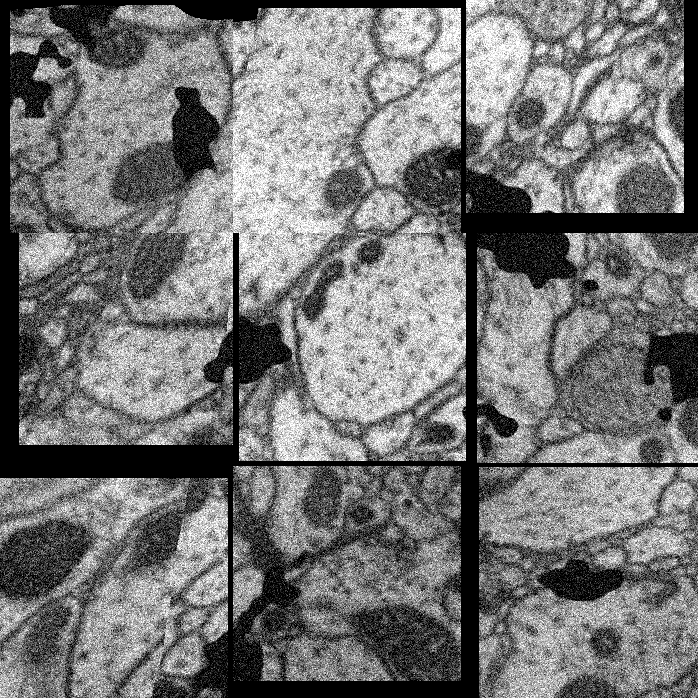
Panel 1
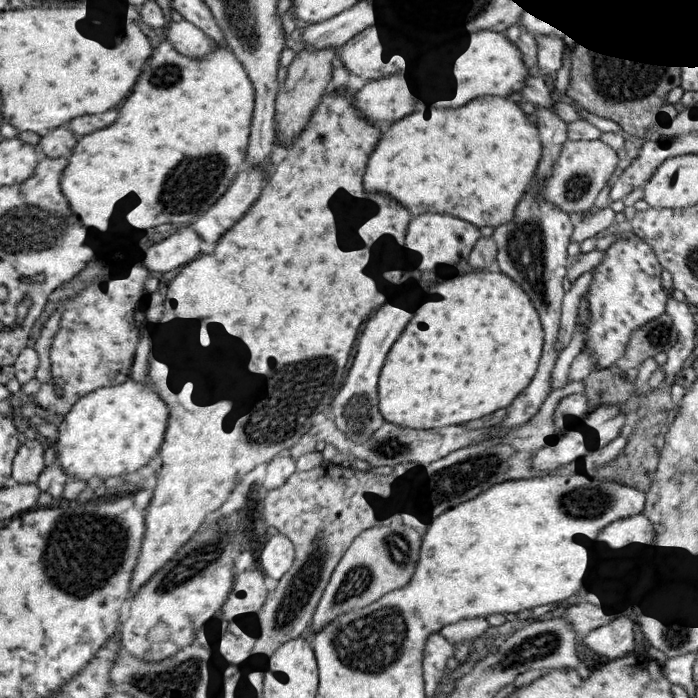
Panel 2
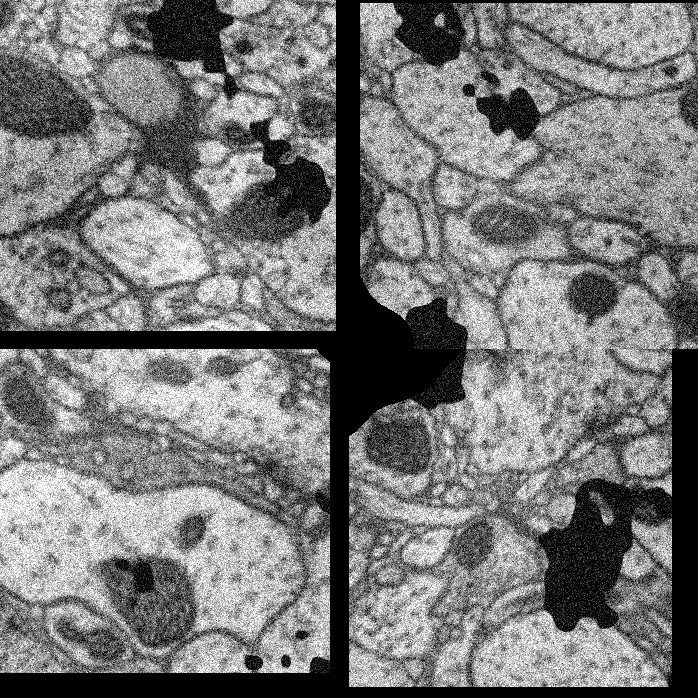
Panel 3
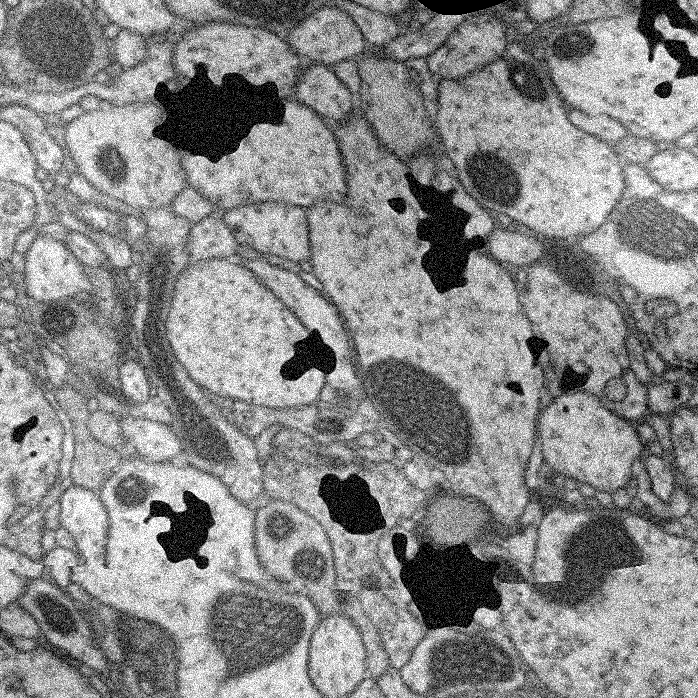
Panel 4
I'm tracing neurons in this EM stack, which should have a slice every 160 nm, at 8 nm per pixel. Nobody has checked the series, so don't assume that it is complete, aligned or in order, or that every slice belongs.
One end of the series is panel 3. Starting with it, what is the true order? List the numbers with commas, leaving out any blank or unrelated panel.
3, 4, 2, 1

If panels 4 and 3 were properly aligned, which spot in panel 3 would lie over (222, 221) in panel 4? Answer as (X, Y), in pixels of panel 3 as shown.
(488, 46)

